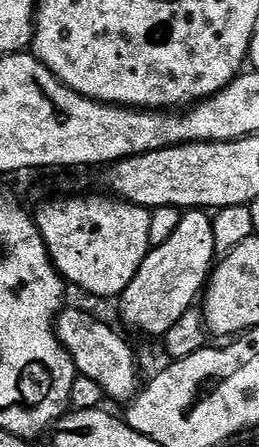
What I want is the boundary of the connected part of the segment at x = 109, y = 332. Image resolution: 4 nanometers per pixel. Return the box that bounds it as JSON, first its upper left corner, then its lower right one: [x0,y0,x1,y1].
[56,307,142,400]

